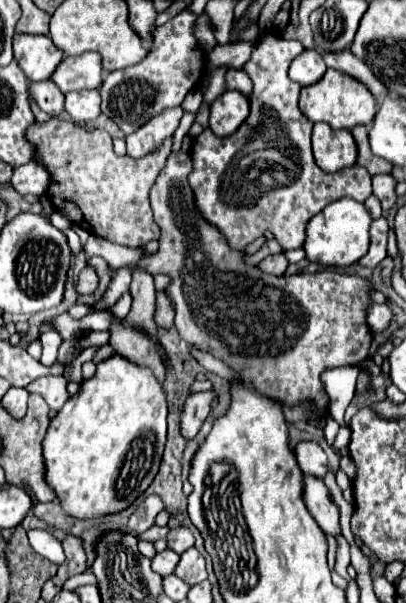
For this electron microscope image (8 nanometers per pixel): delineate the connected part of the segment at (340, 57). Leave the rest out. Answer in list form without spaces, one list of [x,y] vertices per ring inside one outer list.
[[[344,48],[342,52],[322,52],[324,56],[324,62],[328,68],[334,68],[334,70],[340,70],[344,74],[350,74],[354,76],[356,80],[360,80],[378,100],[384,98],[388,94],[388,90],[384,88],[384,84],[380,84],[376,80],[376,76],[372,74],[372,70],[362,62],[358,60],[348,48]]]

